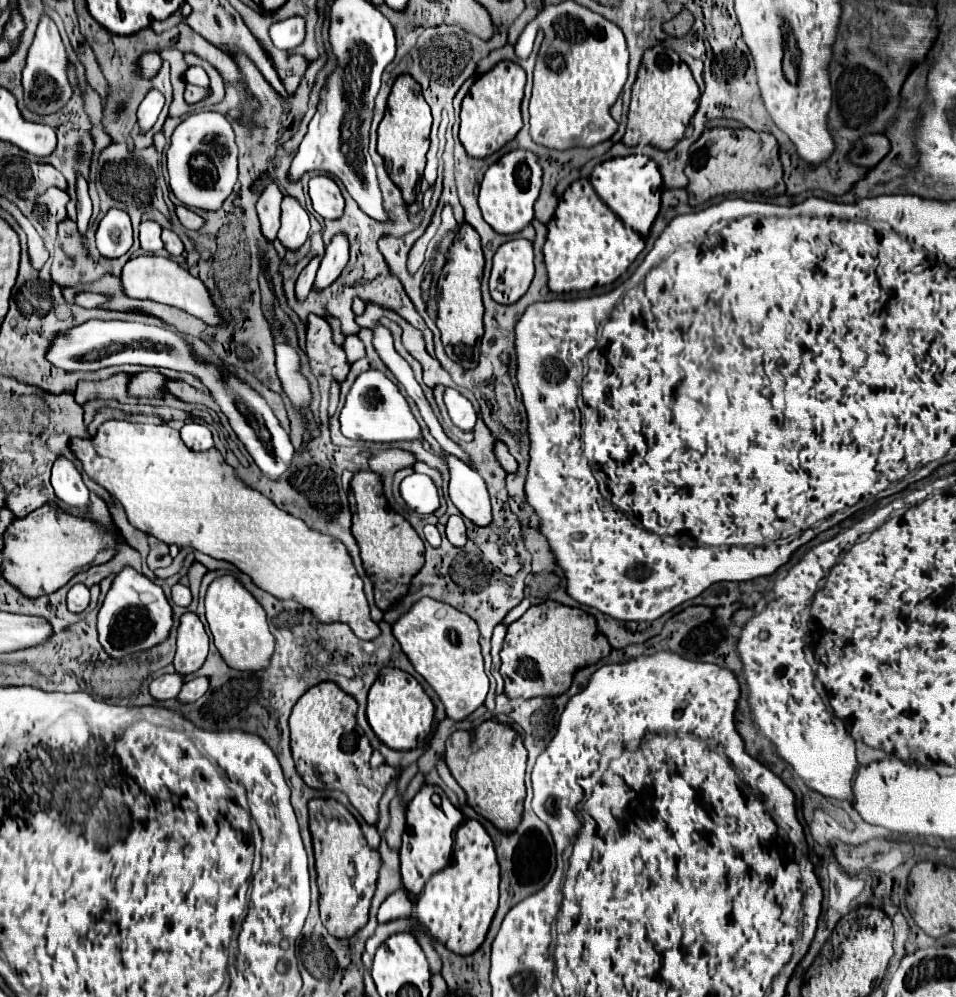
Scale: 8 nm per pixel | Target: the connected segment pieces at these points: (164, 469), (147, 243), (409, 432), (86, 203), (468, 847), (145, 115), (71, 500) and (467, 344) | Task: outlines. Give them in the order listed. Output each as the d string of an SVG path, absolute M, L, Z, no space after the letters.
M119 420L105 422L99 428L97 436L91 440L75 438L71 442L71 448L75 456L83 462L83 468L89 478L101 484L111 496L115 496L123 504L129 522L137 530L151 534L169 546L187 546L211 558L225 560L237 566L237 570L241 570L243 574L247 574L261 590L273 594L279 600L295 600L301 606L309 608L317 620L339 620L349 624L355 636L361 640L379 636L379 626L369 616L363 580L359 578L343 542L317 530L311 530L303 520L287 514L285 510L279 510L261 492L249 488L243 480L237 478L235 470L223 460L217 448L211 448L207 452L193 452L183 444L179 432L165 424L153 426Z
M141 222L141 234L139 234L139 240L141 240L141 248L145 252L159 252L163 248L163 242L161 242L161 226L157 222Z
M377 370L363 372L353 388L347 394L347 402L339 416L341 434L351 440L365 442L397 442L397 440L417 440L421 436L421 428L411 414L407 400L401 396L397 386Z
M79 176L79 180L77 180L77 226L79 226L81 236L87 234L89 220L91 220L91 198L87 194L85 178Z
M465 820L455 834L451 862L441 872L433 874L433 878L429 878L423 892L417 896L417 902L411 902L405 894L395 894L395 898L389 896L379 908L379 922L393 920L393 916L413 916L423 926L423 930L431 938L439 940L447 950L467 956L473 954L485 940L491 918L497 910L497 900L499 862L493 842L477 820Z
M157 88L149 90L149 94L145 96L145 100L141 102L139 112L137 112L139 126L141 126L143 132L149 130L149 128L153 128L153 124L157 122L159 112L161 112L161 108L163 108L163 104L165 104L165 96L161 94L161 90L157 90Z
M59 456L53 464L51 484L55 488L55 494L59 500L63 500L69 506L83 508L89 504L89 490L81 480L79 470L75 464L63 456Z
M465 222L451 246L449 262L441 270L437 284L439 316L437 328L441 330L441 342L447 356L459 366L471 370L479 362L479 344L483 338L483 300L481 300L481 276L485 268L485 258L481 252L479 234Z

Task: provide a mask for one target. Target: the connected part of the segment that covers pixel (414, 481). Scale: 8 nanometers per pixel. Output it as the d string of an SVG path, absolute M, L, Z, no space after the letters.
M425 474L407 476L401 482L401 496L407 502L407 506L419 514L433 514L441 506L437 488L433 480Z

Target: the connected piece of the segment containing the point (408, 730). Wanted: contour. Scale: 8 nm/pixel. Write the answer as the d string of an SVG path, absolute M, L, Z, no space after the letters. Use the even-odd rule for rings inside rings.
M397 668L381 670L369 690L367 720L373 732L377 734L377 738L393 750L413 750L417 746L423 746L431 732L433 712L435 712L435 706L431 698L425 694L425 690L421 688L421 684L413 676ZM379 704L383 704L383 708Z

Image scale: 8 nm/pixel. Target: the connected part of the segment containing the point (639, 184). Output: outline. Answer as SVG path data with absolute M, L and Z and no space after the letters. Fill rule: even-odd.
M643 154L611 158L611 160L605 160L599 166L595 166L589 180L591 180L595 192L601 196L601 200L625 224L629 224L637 232L639 232L639 226L647 228L647 232L649 232L649 228L659 212L661 192L663 192L663 180L661 180L661 172L659 172L657 162L653 162L649 156L643 156ZM639 188L641 188L641 194L639 194ZM639 204L641 204L641 208L639 208Z

